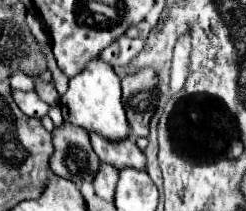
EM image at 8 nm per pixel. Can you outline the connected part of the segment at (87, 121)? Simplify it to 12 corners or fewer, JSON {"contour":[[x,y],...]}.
{"contour":[[103,59],[69,79],[65,123],[129,137],[121,79]]}

